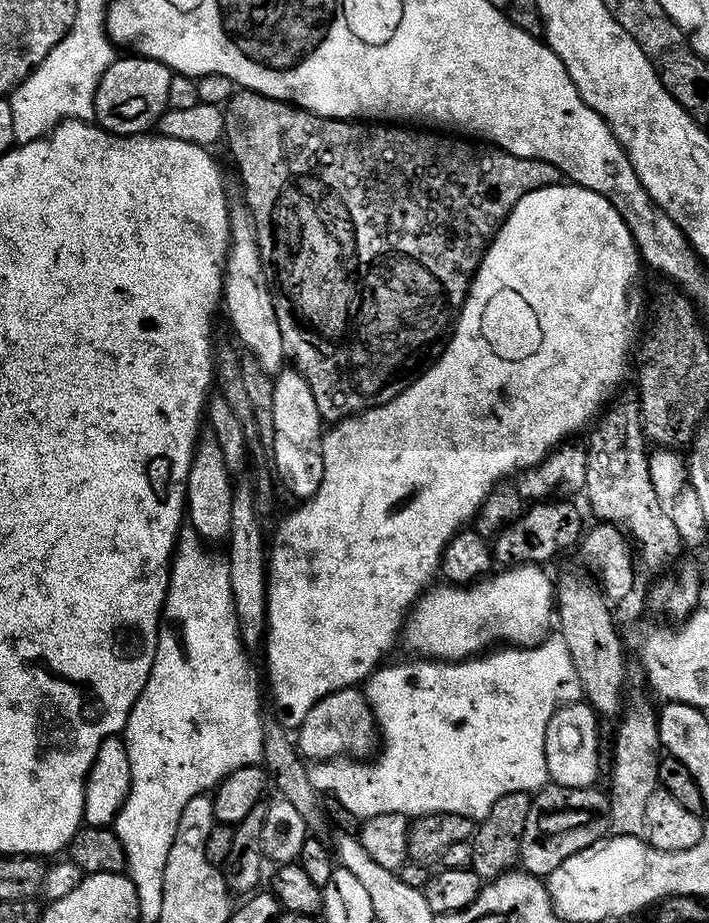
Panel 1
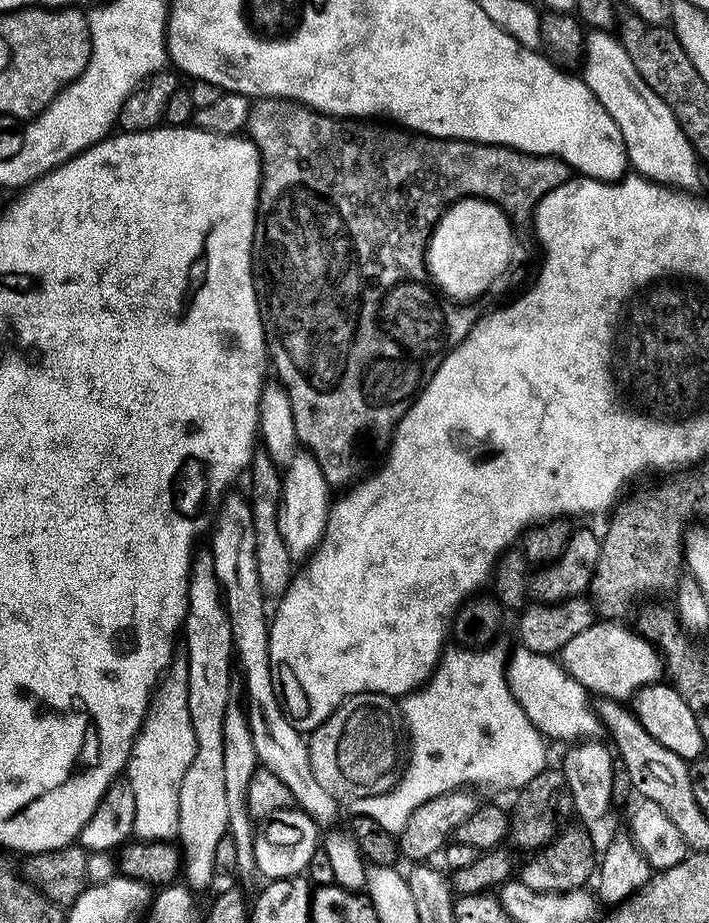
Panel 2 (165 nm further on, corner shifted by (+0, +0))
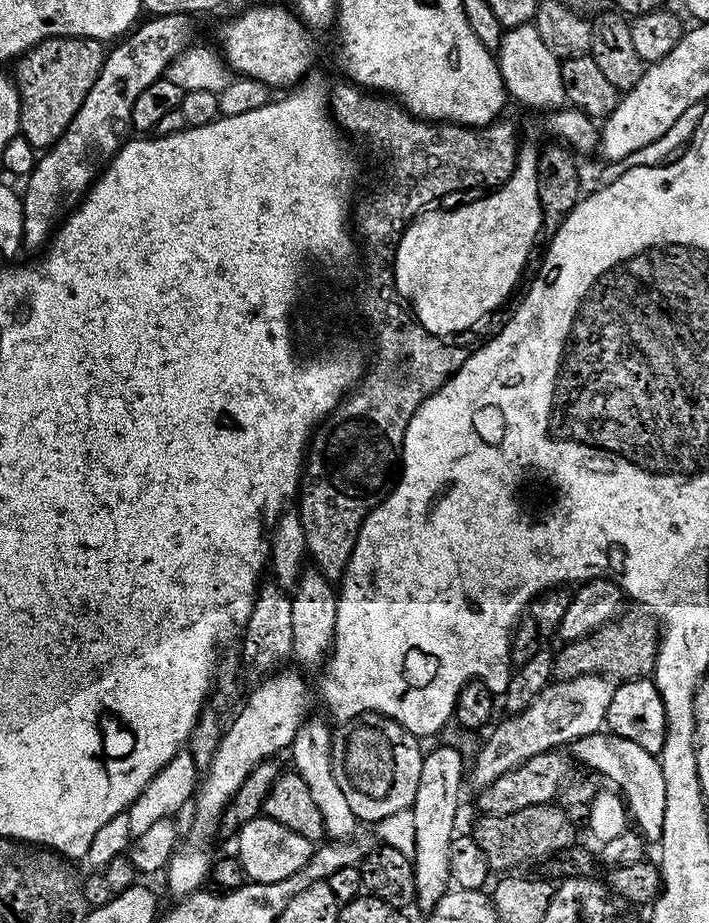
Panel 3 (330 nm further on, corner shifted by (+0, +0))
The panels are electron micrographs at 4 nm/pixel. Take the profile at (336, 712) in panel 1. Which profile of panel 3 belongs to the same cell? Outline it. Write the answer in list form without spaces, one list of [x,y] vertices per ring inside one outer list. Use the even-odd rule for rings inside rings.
[[[364,712],[353,720],[337,723],[331,731],[334,779],[357,821],[375,822],[411,808],[424,761],[417,737],[377,712]]]

